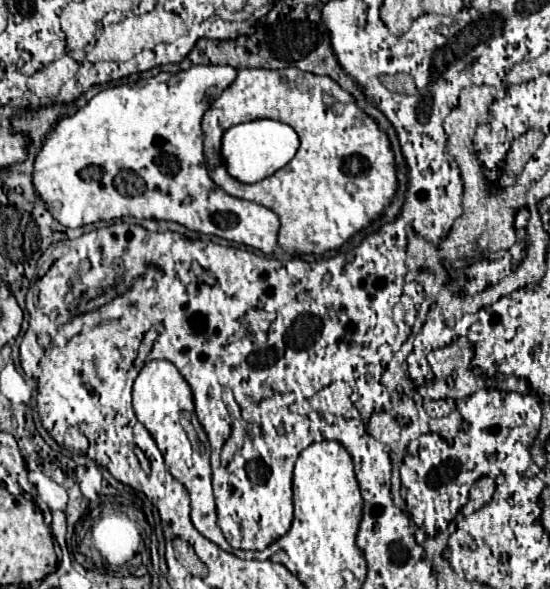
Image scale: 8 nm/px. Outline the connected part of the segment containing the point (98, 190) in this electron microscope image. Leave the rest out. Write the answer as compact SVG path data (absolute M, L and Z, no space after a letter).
M191 66L189 70L171 74L171 72L161 72L149 80L143 80L141 86L129 86L129 84L121 84L121 86L113 86L113 88L103 88L101 92L97 92L83 108L79 108L75 114L71 116L63 116L53 128L51 132L45 136L41 150L35 156L35 164L33 164L33 186L35 192L39 194L39 198L45 202L47 210L51 210L53 218L67 226L67 228L79 228L79 226L87 226L99 220L113 220L113 218L123 218L123 216L133 216L133 218L153 218L153 220L171 220L171 222L179 222L189 230L195 232L203 232L203 234L213 234L237 244L245 244L251 248L261 250L263 254L271 254L277 248L277 230L279 230L279 218L275 212L271 212L265 206L259 206L255 202L249 200L241 200L241 198L233 198L229 194L225 194L223 190L219 190L213 180L207 174L205 168L205 158L203 158L203 132L201 132L201 116L205 112L205 108L209 106L209 94L213 90L217 90L217 96L235 80L237 70L231 66Z

